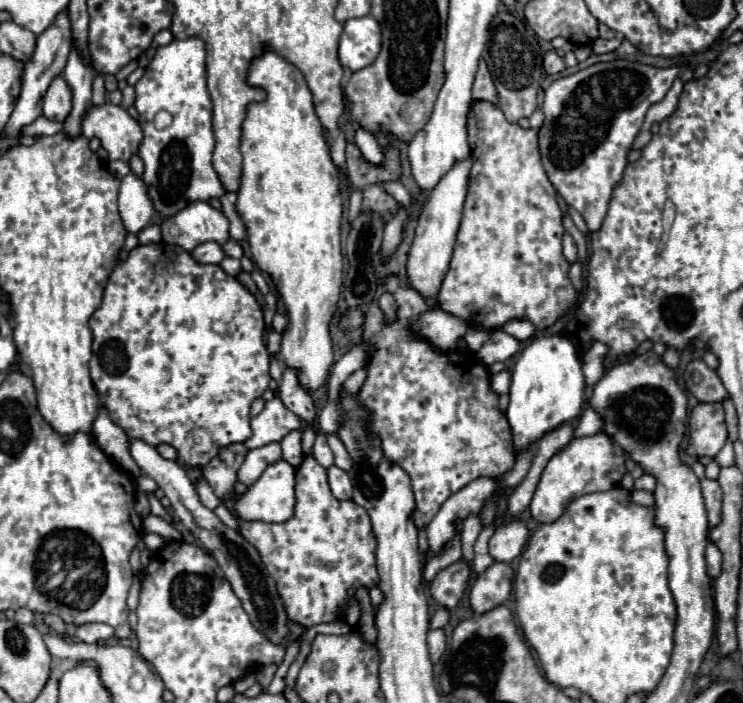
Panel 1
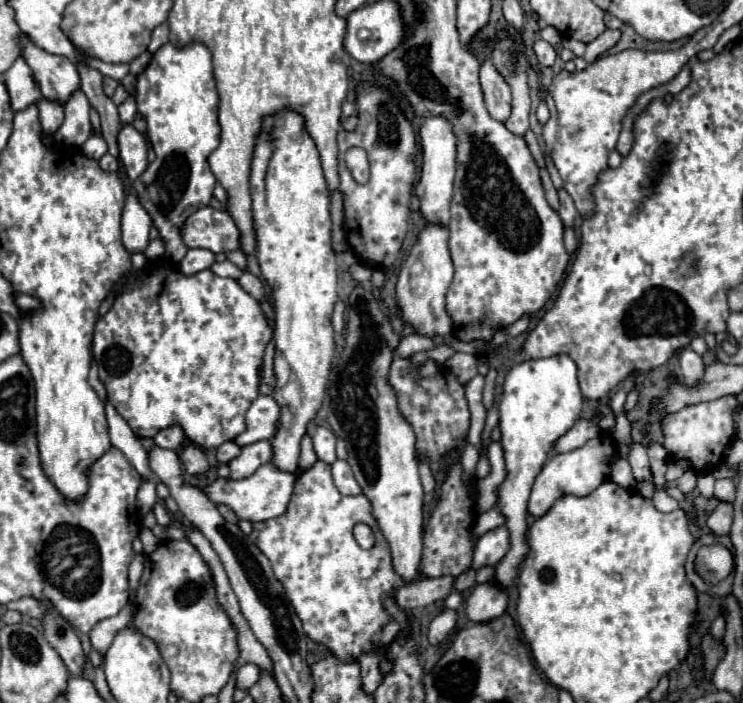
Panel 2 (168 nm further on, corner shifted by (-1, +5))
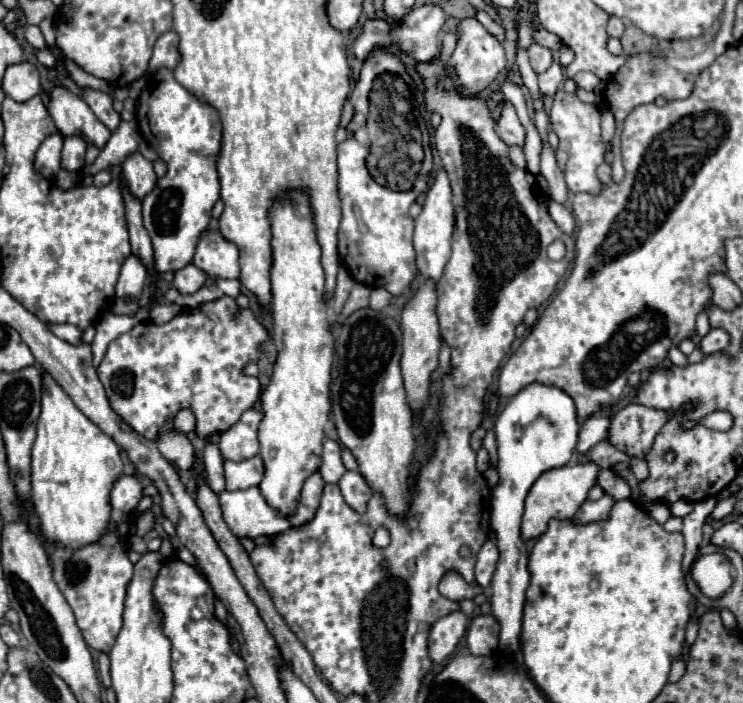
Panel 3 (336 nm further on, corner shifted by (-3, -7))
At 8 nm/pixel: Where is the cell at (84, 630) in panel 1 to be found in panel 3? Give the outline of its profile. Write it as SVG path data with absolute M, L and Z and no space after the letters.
M101 652L97 664L99 664L99 674L101 674L103 686L109 686L109 684L111 684L111 678L109 678L109 658L107 658L107 654Z

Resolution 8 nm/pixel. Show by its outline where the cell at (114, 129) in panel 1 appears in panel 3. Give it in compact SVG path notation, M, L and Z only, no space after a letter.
M139 152L129 154L121 166L123 166L123 178L127 180L129 190L137 198L143 198L147 192L153 190L153 186L157 182L153 164L149 160L145 160Z

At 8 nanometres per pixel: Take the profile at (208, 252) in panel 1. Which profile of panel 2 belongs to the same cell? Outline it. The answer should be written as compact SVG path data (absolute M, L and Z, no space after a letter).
M195 248L195 250L189 250L185 254L185 258L179 262L179 270L185 276L193 276L195 272L201 272L201 270L211 268L213 262L215 262L215 254L213 252L203 250L203 248Z

